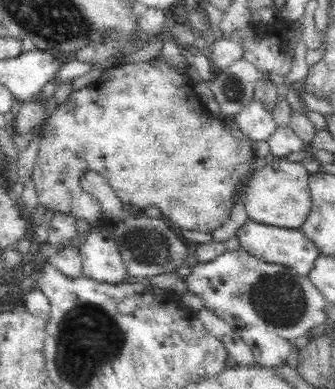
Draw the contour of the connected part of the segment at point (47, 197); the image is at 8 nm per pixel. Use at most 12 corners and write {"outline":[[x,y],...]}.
{"outline":[[160,53],[43,122],[38,203],[97,226],[81,186],[215,234],[256,158]]}

